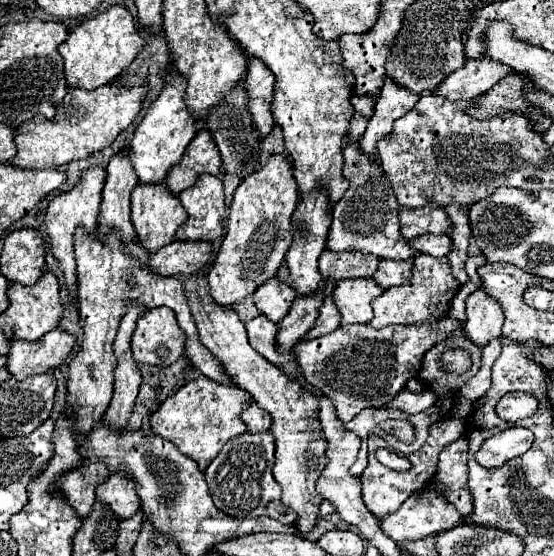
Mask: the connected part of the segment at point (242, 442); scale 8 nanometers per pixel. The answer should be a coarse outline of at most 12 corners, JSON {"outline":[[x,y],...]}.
{"outline":[[271,432],[233,438],[205,470],[233,518],[293,524]]}

